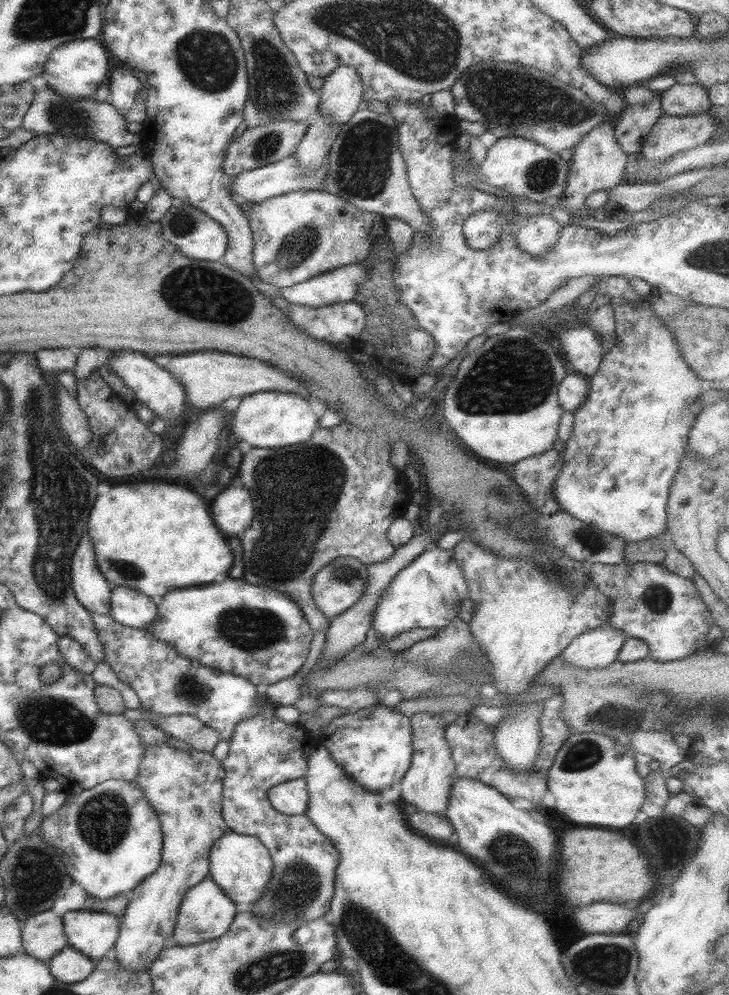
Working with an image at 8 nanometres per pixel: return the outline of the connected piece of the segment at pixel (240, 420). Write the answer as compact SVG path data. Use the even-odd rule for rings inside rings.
M254 392L253 394L242 396L241 402L230 413L231 432L235 440L241 444L255 448L281 448L281 446L291 446L309 440L312 432L318 429L317 416L311 411L307 400L303 396L295 393L282 392Z

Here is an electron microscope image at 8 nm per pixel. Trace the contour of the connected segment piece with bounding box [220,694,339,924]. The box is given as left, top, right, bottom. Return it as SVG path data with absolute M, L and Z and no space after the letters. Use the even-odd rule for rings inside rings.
M259 695L258 711L234 726L227 740L227 756L220 761L224 771L221 816L229 832L257 838L271 857L271 874L259 898L253 902L253 914L273 922L289 923L295 920L301 924L322 918L329 911L339 855L307 817L287 816L269 805L269 788L305 775L307 759L314 745L311 736L297 724L290 725L279 720L274 715L277 705Z

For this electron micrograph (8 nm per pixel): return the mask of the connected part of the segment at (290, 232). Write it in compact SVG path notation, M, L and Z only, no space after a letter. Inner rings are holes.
M297 189L258 203L239 202L252 232L252 263L255 276L265 284L288 288L308 278L364 260L373 239L384 234L383 216L363 212L341 197L323 191Z

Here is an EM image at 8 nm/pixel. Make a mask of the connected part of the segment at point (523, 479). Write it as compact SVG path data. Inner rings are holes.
M555 449L517 461L512 466L508 469L513 474L513 482L537 514L550 515L560 510L553 496L553 481L561 470L562 462Z

